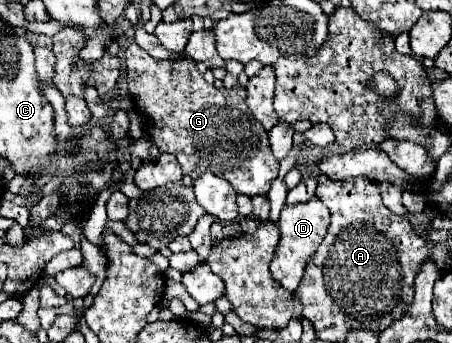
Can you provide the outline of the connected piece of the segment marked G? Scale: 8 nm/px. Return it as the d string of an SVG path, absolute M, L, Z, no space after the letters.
M130 44L124 56L126 56L128 90L132 94L136 110L142 116L144 130L148 128L148 136L158 146L158 150L172 152L178 158L182 172L192 176L194 180L210 170L212 174L226 178L238 194L246 194L246 196L268 194L272 182L278 178L278 160L270 150L266 130L246 106L246 90L242 86L214 88L198 72L196 62L192 58L156 60L146 50L142 50L138 44Z

